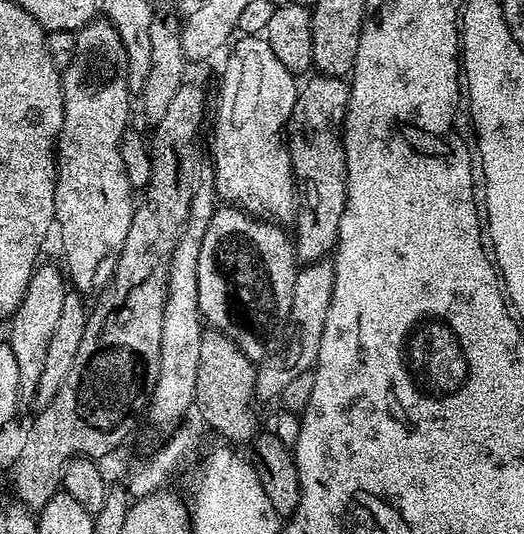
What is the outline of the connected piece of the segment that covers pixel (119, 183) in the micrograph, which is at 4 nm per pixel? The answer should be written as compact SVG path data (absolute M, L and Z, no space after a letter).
M93 20L87 22L81 30L75 31L76 49L72 52L72 62L62 72L60 83L62 84L62 92L64 93L64 119L62 120L62 128L60 136L56 140L56 220L55 225L60 226L60 238L64 241L64 262L67 277L70 279L77 291L81 295L89 296L95 290L100 290L107 284L118 270L118 256L122 252L122 244L126 244L126 232L130 232L130 220L134 209L134 201L132 202L132 193L134 187L128 181L126 176L126 168L122 162L122 152L120 151L120 142L126 130L129 129L128 123L128 93L130 87L128 84L128 57L124 52L124 45L118 36L118 32L112 23L107 20Z

